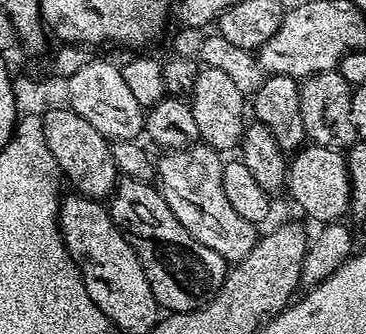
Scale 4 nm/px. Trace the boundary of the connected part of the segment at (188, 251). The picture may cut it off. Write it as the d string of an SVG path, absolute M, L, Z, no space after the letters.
M120 178L109 199L111 219L127 236L145 277L149 277L149 289L164 312L195 311L203 307L221 289L229 264L209 245L201 245L177 221L173 209L163 200L158 186L139 179Z

